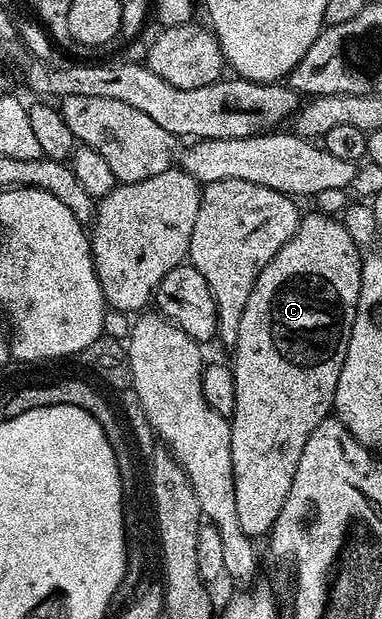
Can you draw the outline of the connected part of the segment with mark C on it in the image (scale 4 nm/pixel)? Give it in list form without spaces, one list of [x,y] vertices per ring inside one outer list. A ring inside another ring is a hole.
[[[310,212],[298,221],[296,234],[280,246],[276,258],[260,270],[260,278],[256,278],[256,286],[252,286],[252,294],[248,294],[248,306],[244,306],[244,314],[240,314],[240,330],[238,342],[233,345],[234,360],[234,412],[229,416],[230,437],[232,438],[232,474],[236,490],[236,518],[240,522],[240,530],[251,538],[265,537],[274,527],[276,518],[280,518],[280,510],[284,506],[284,498],[288,498],[288,490],[292,490],[292,478],[296,474],[296,466],[300,462],[300,454],[304,454],[304,442],[308,442],[308,434],[320,426],[320,422],[331,415],[336,394],[336,382],[340,382],[340,370],[344,366],[344,354],[348,354],[348,338],[352,334],[352,322],[356,322],[356,306],[360,302],[360,282],[362,281],[363,249],[348,234],[346,225],[341,219],[325,216],[322,212]]]

